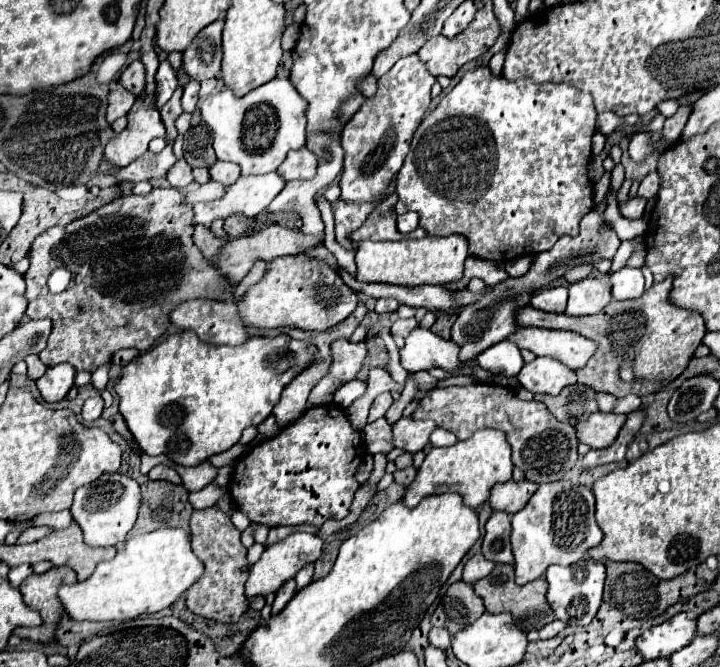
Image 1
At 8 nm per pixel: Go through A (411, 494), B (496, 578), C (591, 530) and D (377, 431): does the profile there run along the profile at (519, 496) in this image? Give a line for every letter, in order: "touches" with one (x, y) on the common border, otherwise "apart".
A: touches (495, 484)
B: apart
C: touches (526, 503)
D: apart

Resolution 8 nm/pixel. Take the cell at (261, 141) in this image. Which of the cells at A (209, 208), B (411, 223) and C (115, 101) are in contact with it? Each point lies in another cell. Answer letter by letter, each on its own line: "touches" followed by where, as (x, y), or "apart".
A: touches (259, 174)
B: apart
C: apart

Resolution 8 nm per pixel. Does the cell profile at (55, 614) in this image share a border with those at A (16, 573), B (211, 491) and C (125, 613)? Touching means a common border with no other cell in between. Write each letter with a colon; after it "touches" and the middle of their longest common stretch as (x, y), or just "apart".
A: touches (24, 579)
B: apart
C: touches (59, 598)

